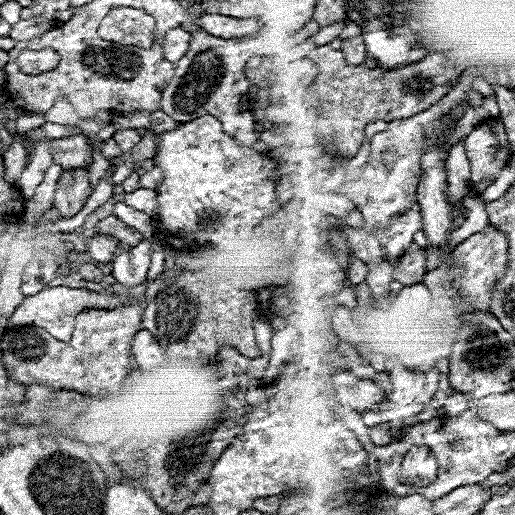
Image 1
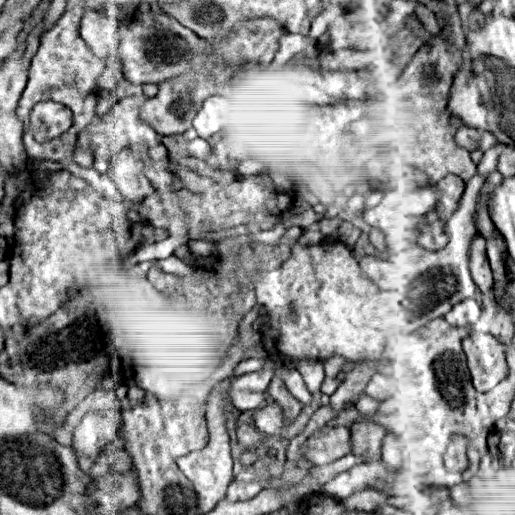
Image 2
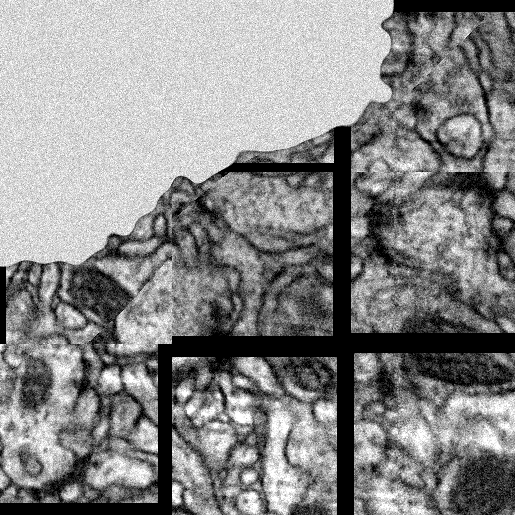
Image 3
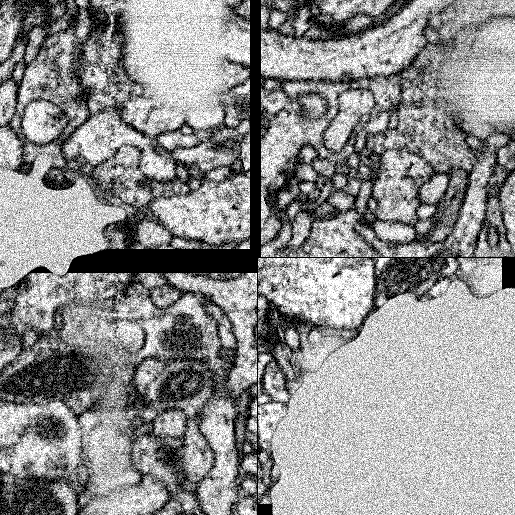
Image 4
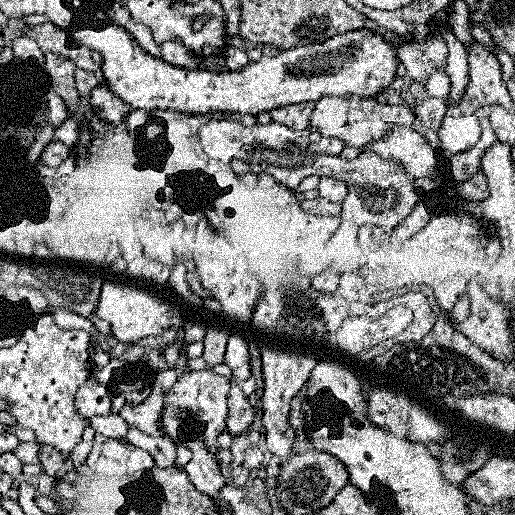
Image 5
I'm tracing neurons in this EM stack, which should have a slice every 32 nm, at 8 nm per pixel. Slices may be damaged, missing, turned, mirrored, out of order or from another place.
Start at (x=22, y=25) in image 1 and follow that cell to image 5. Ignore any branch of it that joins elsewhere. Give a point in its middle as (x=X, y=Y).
(x=9, y=465)

